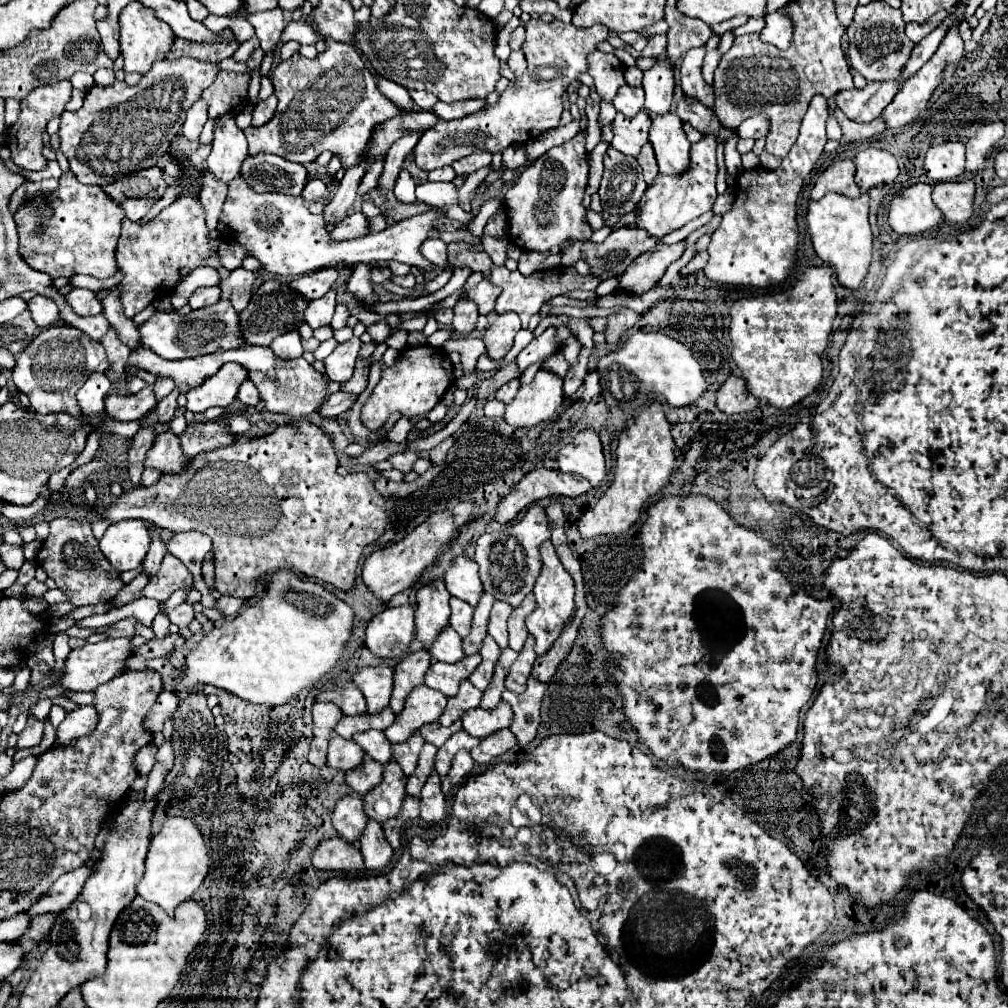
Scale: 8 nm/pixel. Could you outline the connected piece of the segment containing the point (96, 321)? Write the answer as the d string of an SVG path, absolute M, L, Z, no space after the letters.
M66 314L64 318L70 326L76 326L78 330L86 332L92 340L96 342L102 342L104 334L110 330L110 324L108 320L104 318L104 314L100 314L98 318L74 318L74 314Z

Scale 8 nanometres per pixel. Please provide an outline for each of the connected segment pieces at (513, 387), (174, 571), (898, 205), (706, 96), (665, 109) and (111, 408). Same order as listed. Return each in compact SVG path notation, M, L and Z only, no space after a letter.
M514 378L514 380L510 380L510 382L506 382L498 392L496 392L496 400L500 400L500 402L504 402L504 404L508 404L514 396L516 396L516 392L518 392L518 388L520 388L520 382L518 382L518 378Z
M166 554L158 576L154 576L146 584L144 596L162 602L162 600L170 598L172 592L182 590L182 588L192 588L192 586L194 586L194 578L192 578L190 570L186 566L182 566L182 562L178 562L178 558L174 558L172 554Z
M914 184L896 196L890 204L888 222L898 234L922 234L944 222L942 212L930 198L930 184Z
M704 46L692 48L692 50L688 50L684 54L684 60L680 64L680 84L682 84L682 90L688 96L696 96L702 104L706 104L708 108L712 108L714 92L712 92L710 86L704 84L702 74L700 74L704 54L706 54L706 48Z
M664 56L656 60L656 66L648 72L644 72L644 84L646 92L646 114L668 114L672 110L672 96L674 96L674 72L672 66L666 62Z
M146 384L138 394L130 396L118 396L118 394L108 394L104 398L106 414L112 416L114 420L140 420L146 416L150 410L156 408L156 396L154 396L154 386Z

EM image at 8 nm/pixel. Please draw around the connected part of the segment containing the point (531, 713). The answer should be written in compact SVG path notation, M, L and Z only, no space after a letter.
M530 678L526 692L512 694L506 690L502 694L502 700L512 706L514 722L510 730L516 734L518 744L522 748L526 748L536 738L536 730L540 726L540 704L542 704L544 692L546 692L546 684Z

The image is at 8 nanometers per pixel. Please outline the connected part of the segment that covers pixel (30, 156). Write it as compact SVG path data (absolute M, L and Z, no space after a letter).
M62 80L54 86L40 86L38 90L32 90L26 100L22 100L22 112L20 112L20 118L14 126L10 126L6 130L6 146L10 148L12 152L12 160L14 164L18 164L20 168L26 168L26 170L42 170L48 166L48 160L46 156L42 154L42 134L46 130L46 124L48 120L56 118L56 116L62 116L62 112L66 110L66 104L70 102L70 96L72 96L72 84L68 80Z

